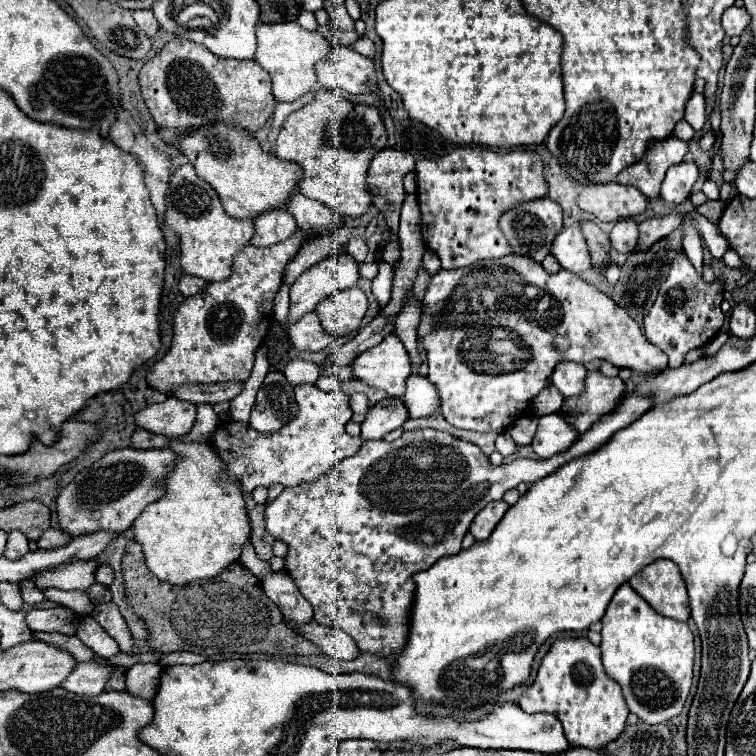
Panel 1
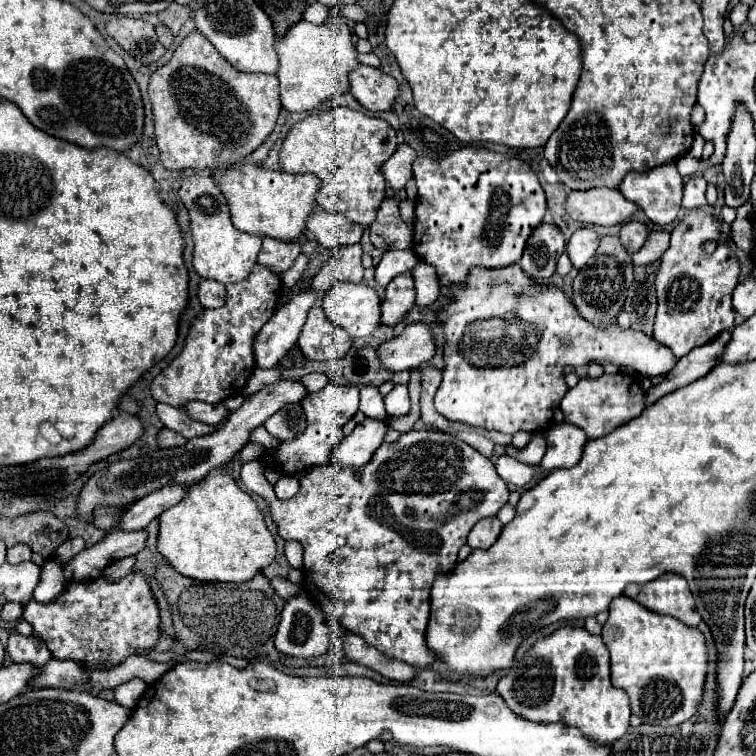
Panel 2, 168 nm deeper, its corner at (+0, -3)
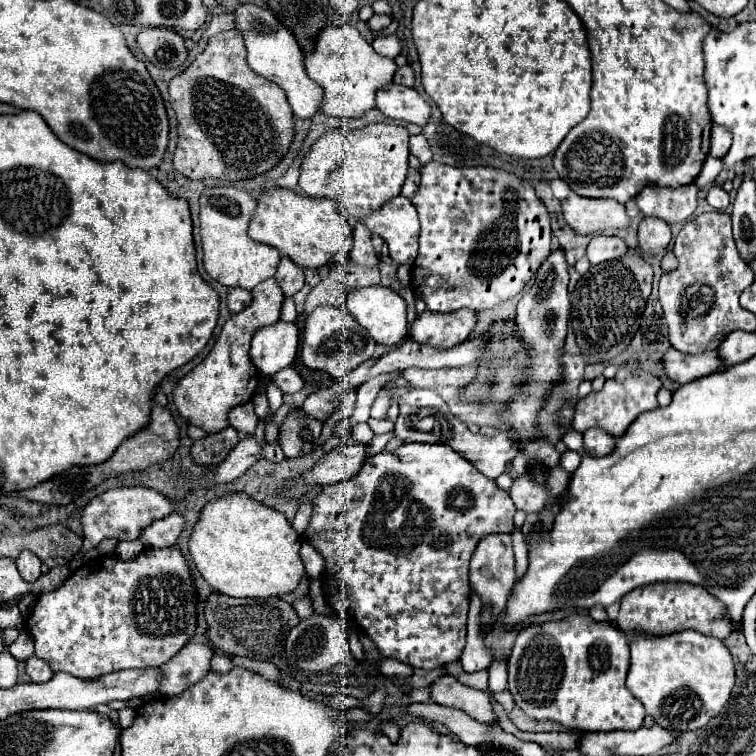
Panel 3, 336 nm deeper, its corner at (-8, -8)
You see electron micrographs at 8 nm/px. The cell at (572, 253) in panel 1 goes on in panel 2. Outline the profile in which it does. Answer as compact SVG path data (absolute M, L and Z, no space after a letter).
M589 227L575 231L571 241L567 243L567 255L575 269L581 269L595 255L595 251L599 247L599 239L601 239L599 233L595 233Z

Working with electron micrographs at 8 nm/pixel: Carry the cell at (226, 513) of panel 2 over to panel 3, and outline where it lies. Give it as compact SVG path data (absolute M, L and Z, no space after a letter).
M245 492L207 502L189 536L189 554L203 580L221 594L235 598L269 598L291 592L305 576L299 558L301 536L285 516L263 506Z

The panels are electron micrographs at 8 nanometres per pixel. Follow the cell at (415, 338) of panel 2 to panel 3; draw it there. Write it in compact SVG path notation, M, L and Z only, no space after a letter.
M425 310L411 324L411 336L417 344L429 346L435 350L449 350L461 344L473 330L477 322L475 310L455 310L449 314Z

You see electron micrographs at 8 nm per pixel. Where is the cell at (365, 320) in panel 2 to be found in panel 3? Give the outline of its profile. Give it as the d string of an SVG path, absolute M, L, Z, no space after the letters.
M369 286L369 288L351 288L347 292L347 310L355 318L357 324L367 328L371 338L379 344L393 346L407 334L407 306L405 300L393 292L391 288L383 286Z

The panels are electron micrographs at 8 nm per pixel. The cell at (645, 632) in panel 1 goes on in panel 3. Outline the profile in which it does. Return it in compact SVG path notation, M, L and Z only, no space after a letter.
M695 630L667 636L637 634L629 640L629 650L631 666L625 684L659 726L675 732L697 730L715 718L729 700L735 670L731 654L719 638L707 638Z

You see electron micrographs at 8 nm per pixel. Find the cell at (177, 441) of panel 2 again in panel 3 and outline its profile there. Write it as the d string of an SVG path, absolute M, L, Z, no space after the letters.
M223 428L217 434L207 434L203 440L191 444L191 458L201 466L219 464L239 442L239 434L233 428Z

